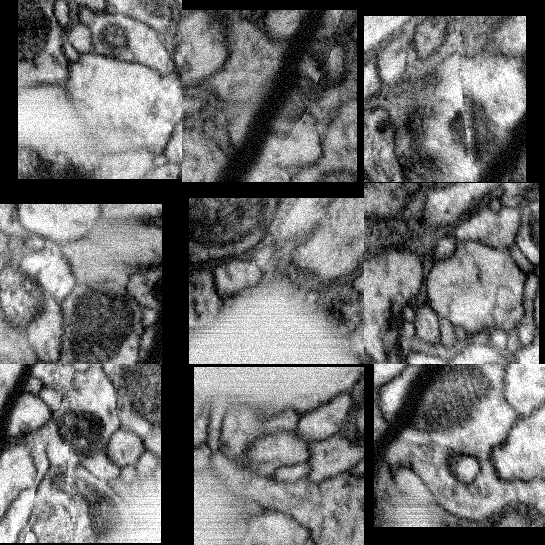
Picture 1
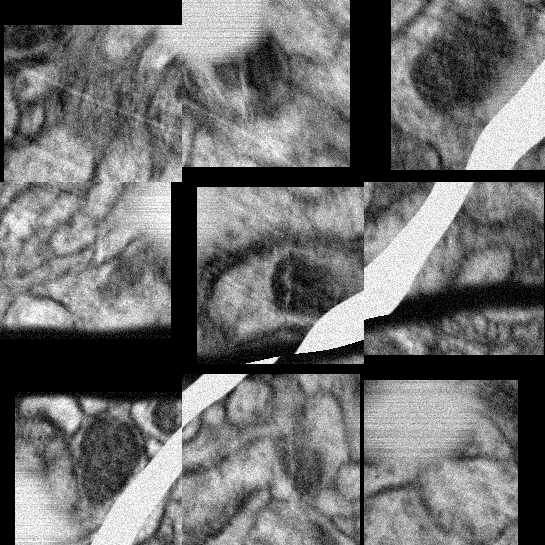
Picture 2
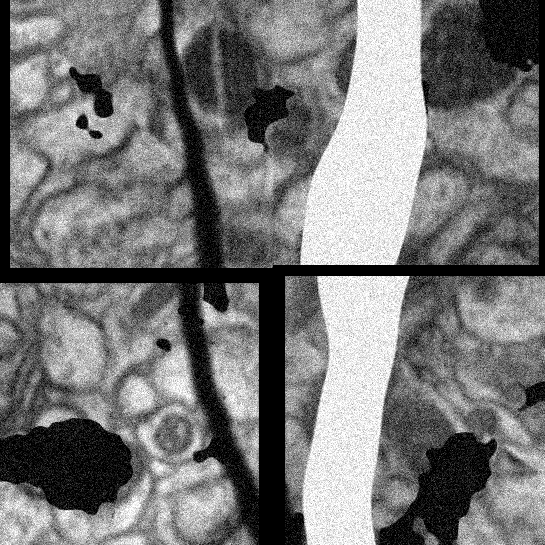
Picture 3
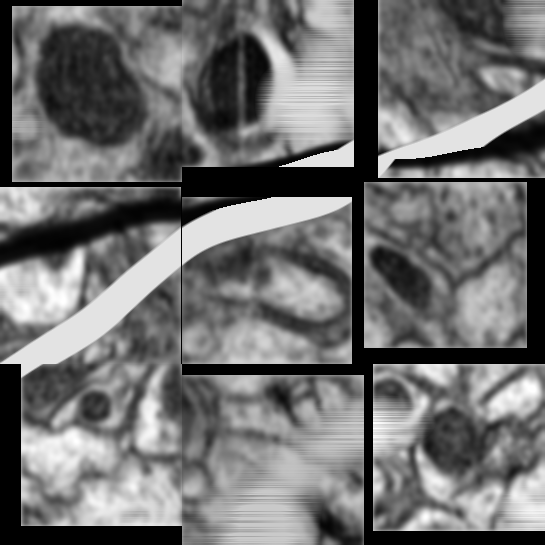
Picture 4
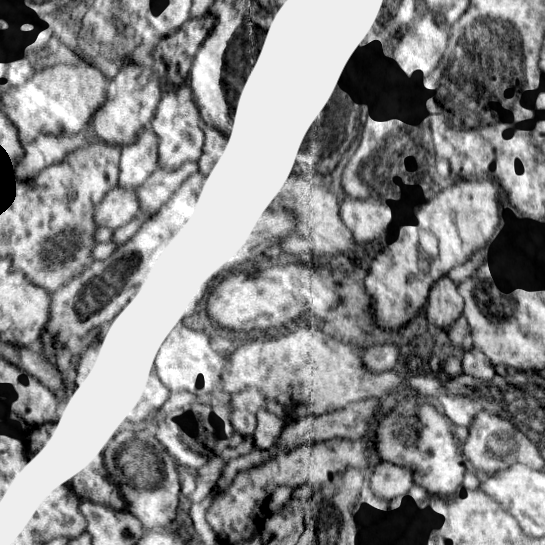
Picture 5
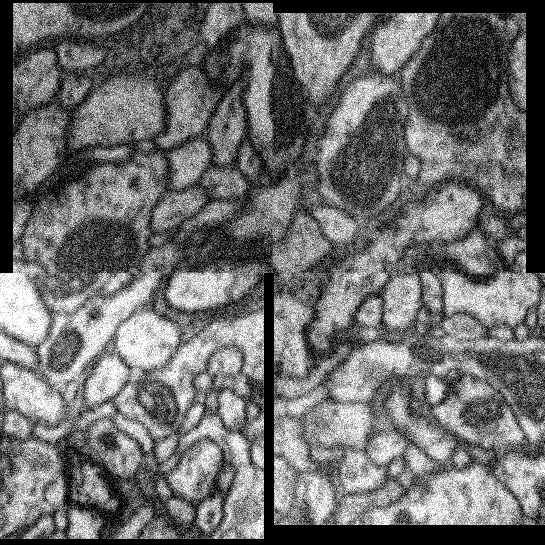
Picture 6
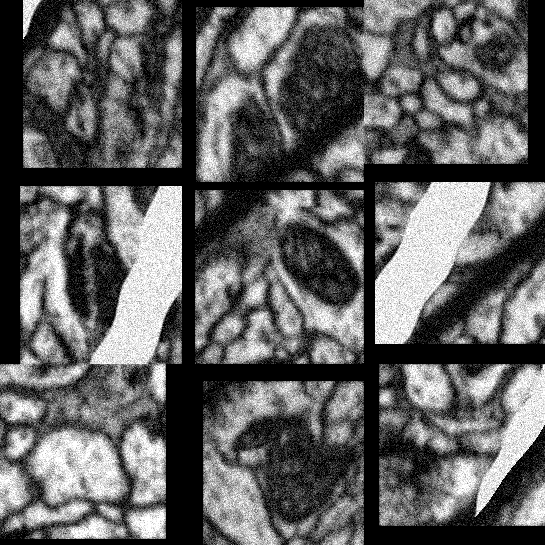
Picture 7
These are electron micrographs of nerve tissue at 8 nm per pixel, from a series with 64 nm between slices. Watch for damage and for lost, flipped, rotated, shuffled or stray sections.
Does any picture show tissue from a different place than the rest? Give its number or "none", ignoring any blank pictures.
none

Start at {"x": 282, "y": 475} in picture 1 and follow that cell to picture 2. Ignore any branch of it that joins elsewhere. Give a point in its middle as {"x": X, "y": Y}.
{"x": 77, "y": 263}

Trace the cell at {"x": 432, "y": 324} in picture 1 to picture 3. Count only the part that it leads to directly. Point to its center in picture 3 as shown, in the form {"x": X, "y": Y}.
{"x": 446, "y": 319}

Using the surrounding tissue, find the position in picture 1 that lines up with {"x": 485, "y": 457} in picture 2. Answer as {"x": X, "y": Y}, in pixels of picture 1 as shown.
{"x": 143, "y": 62}

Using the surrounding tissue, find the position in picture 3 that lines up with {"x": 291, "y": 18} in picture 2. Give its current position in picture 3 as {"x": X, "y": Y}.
{"x": 270, "y": 28}

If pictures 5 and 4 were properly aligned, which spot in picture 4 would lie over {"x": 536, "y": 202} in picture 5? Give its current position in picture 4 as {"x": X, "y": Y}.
{"x": 18, "y": 217}

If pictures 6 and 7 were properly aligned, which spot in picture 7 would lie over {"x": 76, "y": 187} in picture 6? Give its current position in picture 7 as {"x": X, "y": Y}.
{"x": 242, "y": 389}

